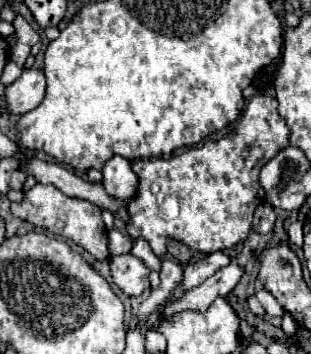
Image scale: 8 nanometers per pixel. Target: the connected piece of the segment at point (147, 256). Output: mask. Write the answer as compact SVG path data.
M143 238L133 240L133 250L131 250L131 254L137 256L137 258L141 258L151 270L155 270L155 272L161 270L161 262L159 262L159 258L153 254L153 250L149 248L149 244L147 244Z

